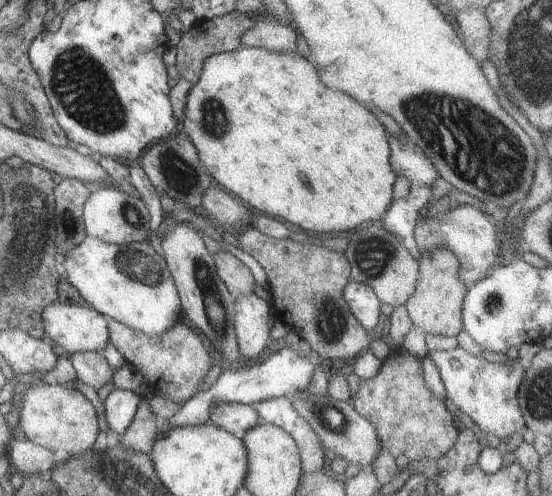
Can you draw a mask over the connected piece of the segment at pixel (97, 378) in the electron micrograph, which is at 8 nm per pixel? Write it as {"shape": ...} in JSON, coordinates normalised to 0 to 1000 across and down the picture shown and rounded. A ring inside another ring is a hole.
{"shape":[[[141,708],[129,714],[134,746],[138,748],[138,766],[159,774],[176,788],[196,770],[212,766],[208,744],[192,728],[188,716],[174,708]]]}

